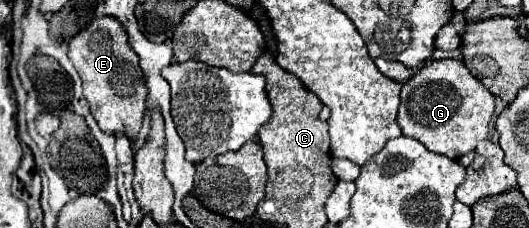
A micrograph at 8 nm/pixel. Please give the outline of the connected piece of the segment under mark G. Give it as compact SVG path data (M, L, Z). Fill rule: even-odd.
M433 60L419 68L401 88L401 106L397 124L403 136L419 140L427 150L459 158L475 150L477 142L487 138L487 126L493 118L495 96L467 70L459 60Z

